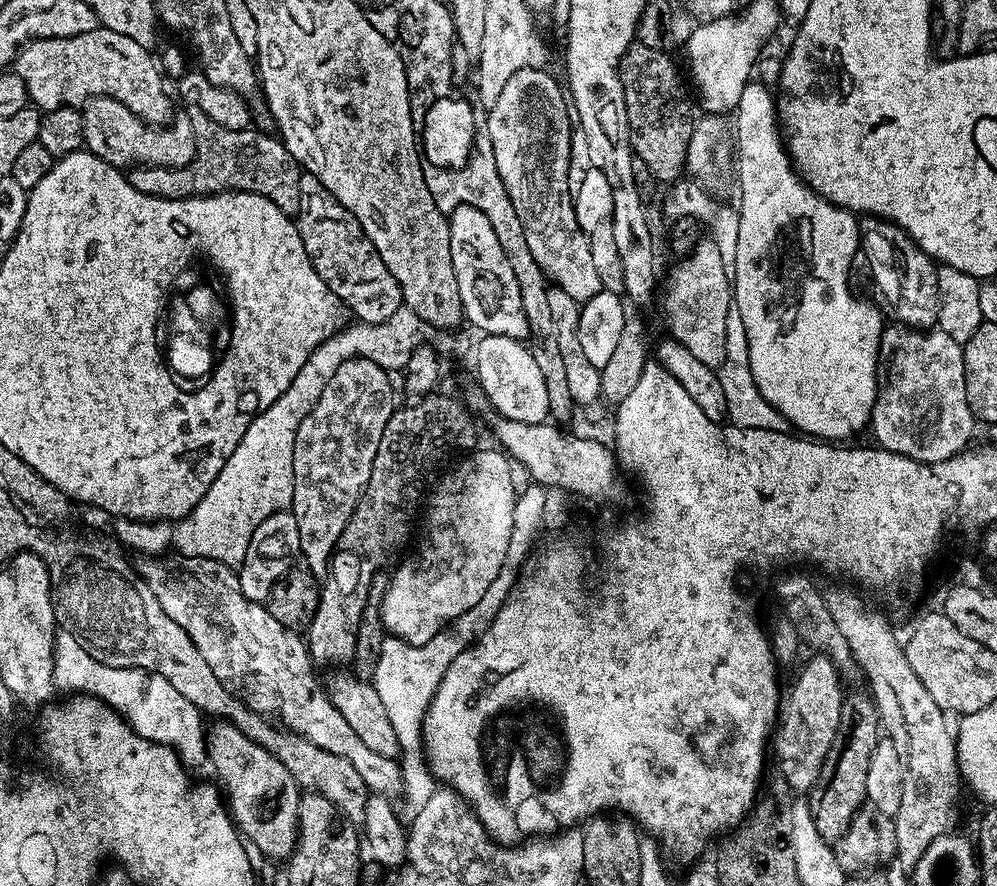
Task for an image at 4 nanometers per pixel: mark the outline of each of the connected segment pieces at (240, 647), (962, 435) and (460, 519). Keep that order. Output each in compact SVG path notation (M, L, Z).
M179 554L149 555L140 561L140 577L146 582L146 586L150 586L150 590L154 590L154 598L158 598L162 610L166 610L166 614L170 614L170 618L174 618L174 622L178 622L182 630L186 630L194 646L198 646L198 654L206 658L206 666L214 670L218 682L222 682L226 690L230 690L237 699L261 716L277 716L281 720L279 723L287 731L305 736L330 754L344 756L347 761L353 763L354 770L362 776L373 795L380 795L394 802L399 799L399 795L401 797L405 793L405 771L403 767L400 768L400 762L373 753L367 748L357 734L354 734L353 727L333 706L325 685L320 685L320 680L316 677L317 669L314 667L312 655L308 652L305 637L300 632L292 632L286 626L282 626L282 622L278 622L278 618L274 618L274 614L270 614L264 604L246 598L242 594L239 575L229 565L210 558Z
M892 322L880 336L880 347L884 350L892 348L892 353L889 356L887 353L888 369L885 372L883 369L877 398L870 406L870 432L876 435L875 443L888 452L914 458L923 464L937 464L951 456L959 456L969 447L968 439L978 427L978 421L970 410L970 402L966 402L964 350L961 344L954 342L950 334L939 330L906 328L899 322Z
M492 447L493 449L482 448L469 451L465 455L468 457L457 468L450 469L437 482L436 489L432 493L430 493L431 491L427 493L426 508L428 504L428 513L424 516L424 537L420 540L420 549L413 556L405 555L395 565L395 568L397 567L396 573L393 574L392 581L386 584L386 587L383 589L380 608L381 620L384 623L385 629L391 635L398 637L399 640L406 641L407 644L425 644L426 642L430 642L430 638L434 638L434 634L438 634L442 629L447 628L453 620L456 620L462 614L466 614L466 610L470 610L470 606L475 606L482 599L482 594L486 594L486 589L490 587L490 582L494 582L494 578L498 578L498 574L502 570L502 562L506 558L506 546L510 546L510 530L514 530L514 506L516 505L517 496L514 492L513 484L510 482L509 457L495 447Z

